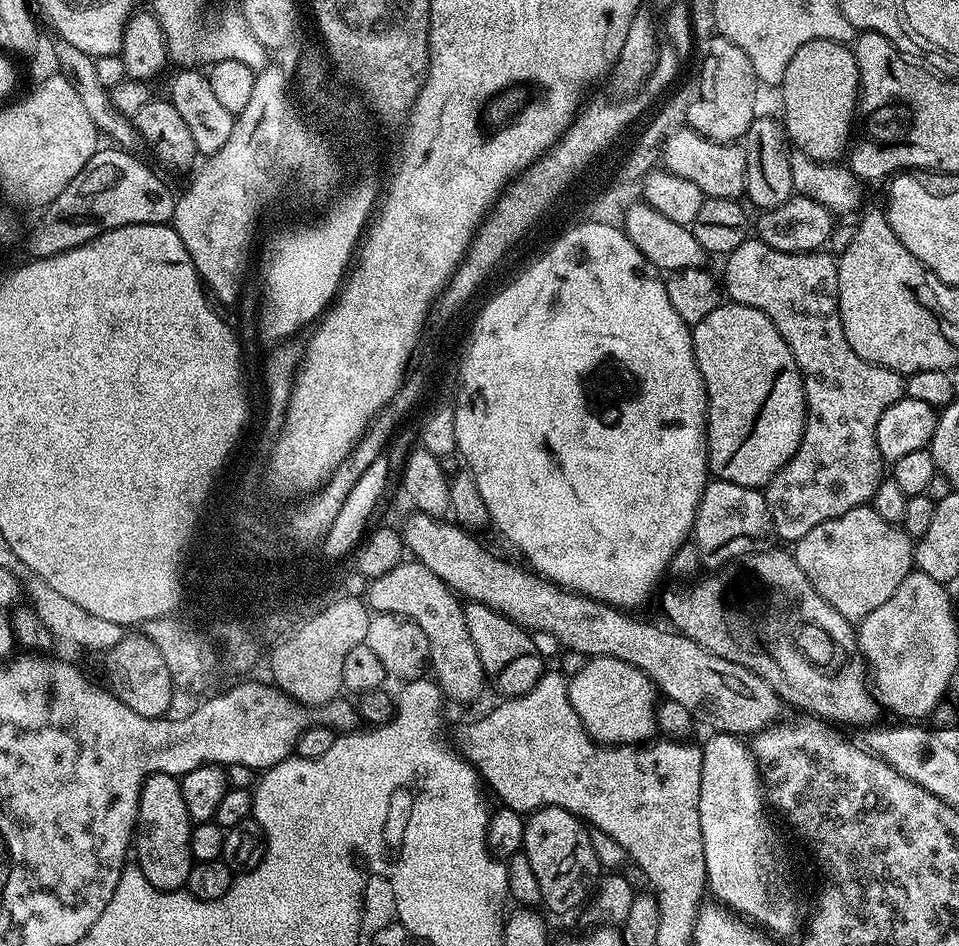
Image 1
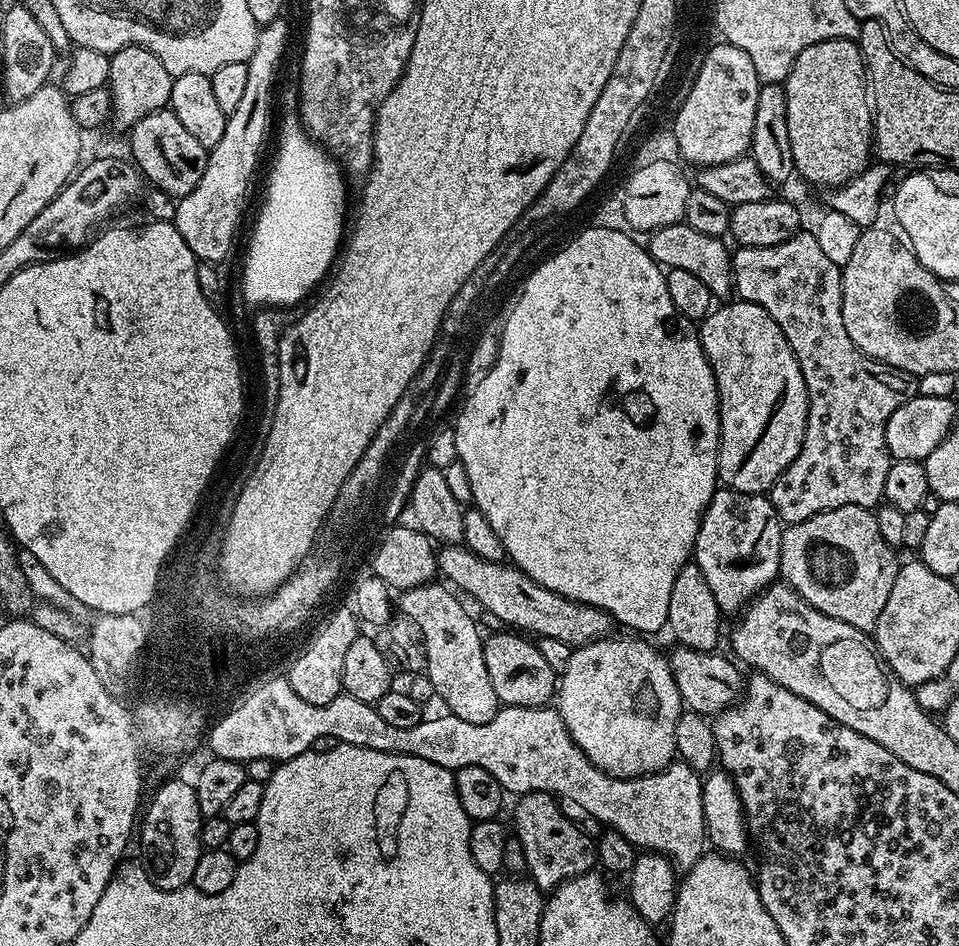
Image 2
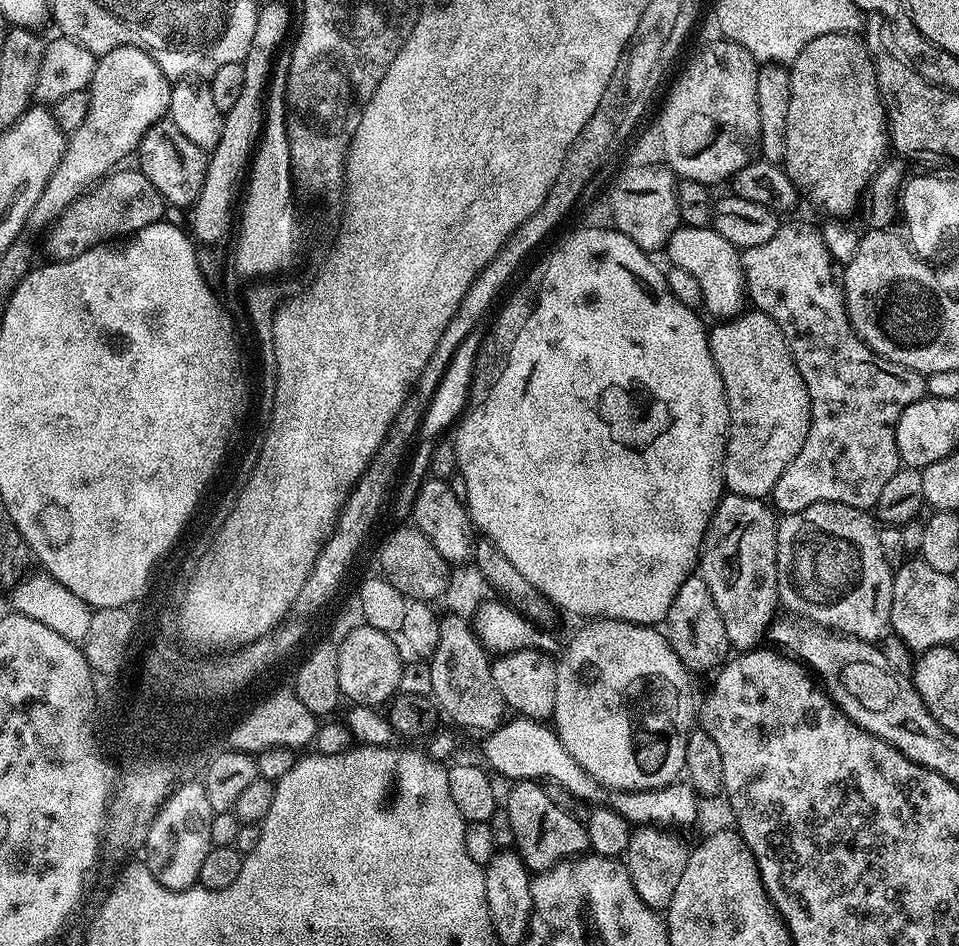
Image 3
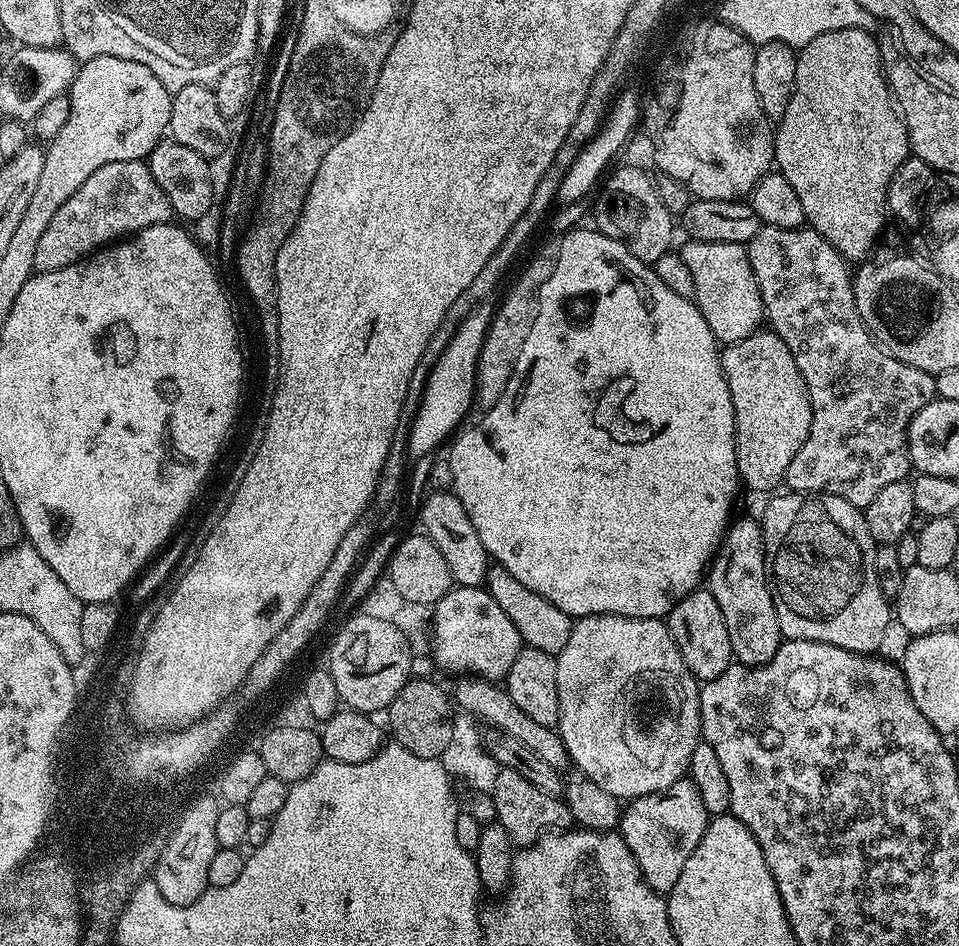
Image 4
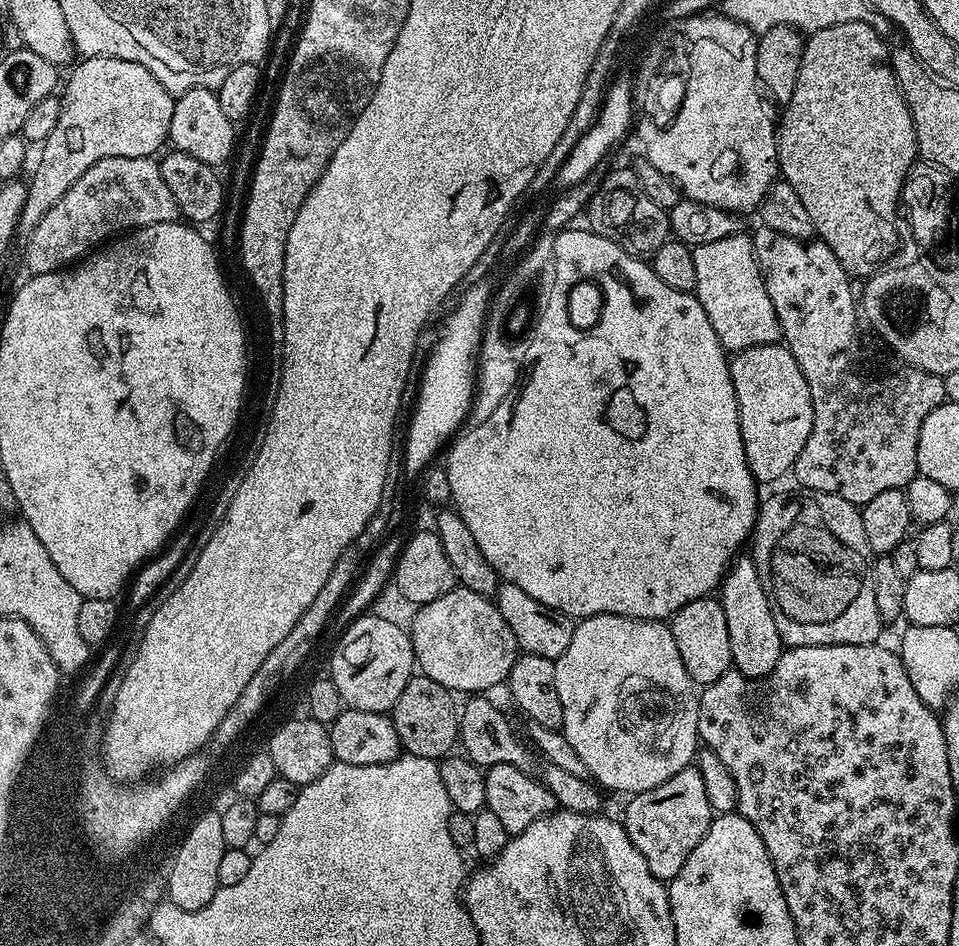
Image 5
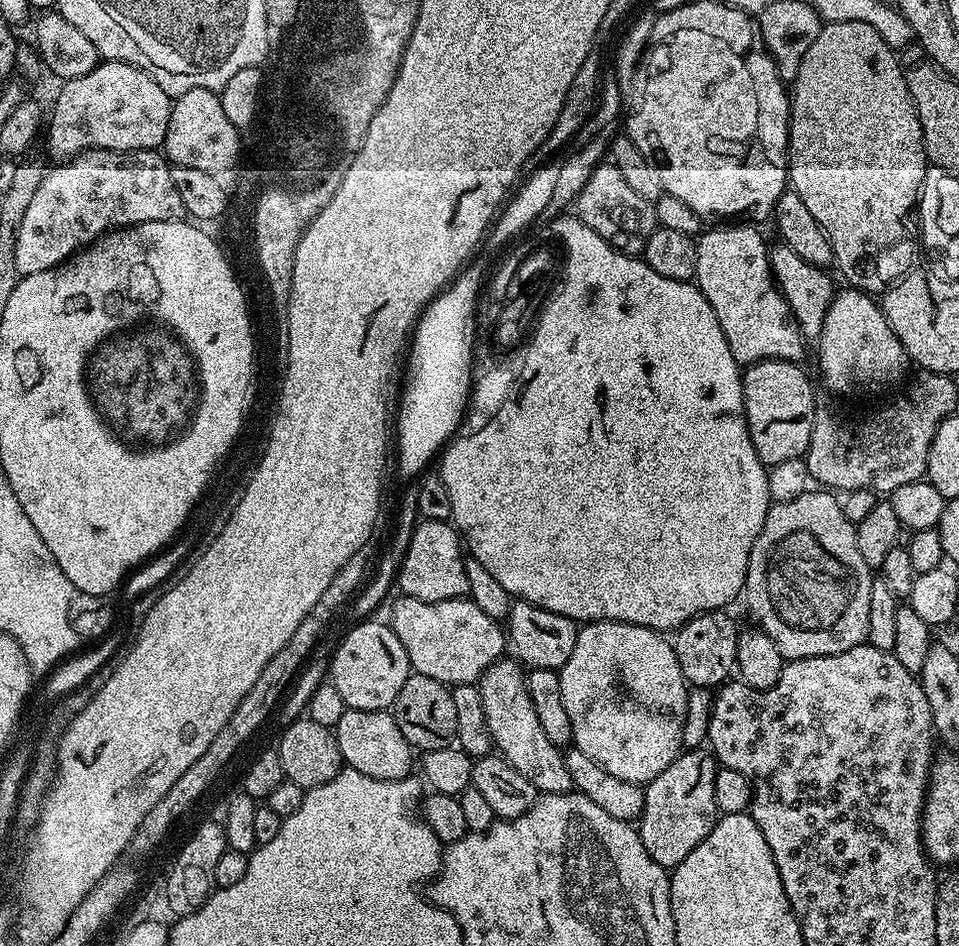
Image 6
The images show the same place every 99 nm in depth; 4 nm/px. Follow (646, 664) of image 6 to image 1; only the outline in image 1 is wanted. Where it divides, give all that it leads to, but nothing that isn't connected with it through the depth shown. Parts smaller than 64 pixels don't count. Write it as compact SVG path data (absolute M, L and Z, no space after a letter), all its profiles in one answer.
M609 656L585 659L576 670L568 680L568 697L582 726L597 744L640 746L653 739L657 731L658 689L645 672Z

